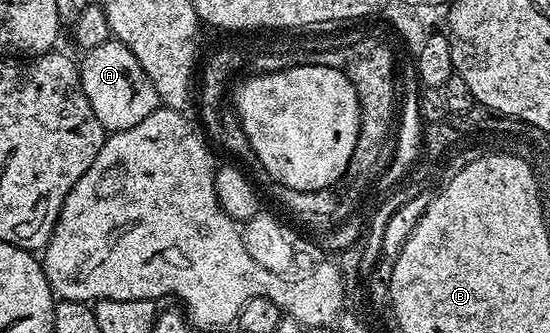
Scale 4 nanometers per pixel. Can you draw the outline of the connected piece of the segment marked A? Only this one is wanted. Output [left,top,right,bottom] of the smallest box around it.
[78,38,161,133]

